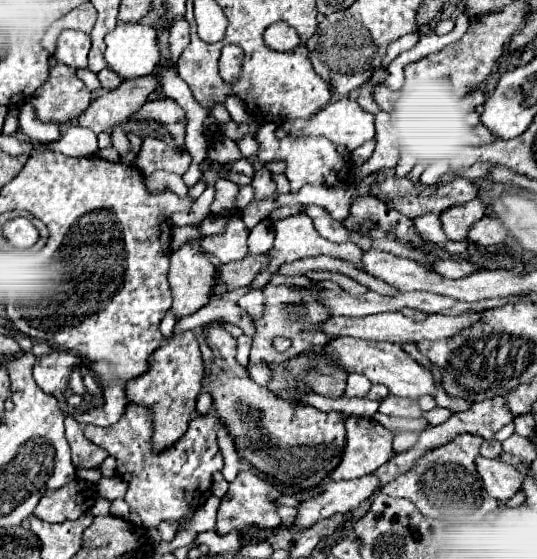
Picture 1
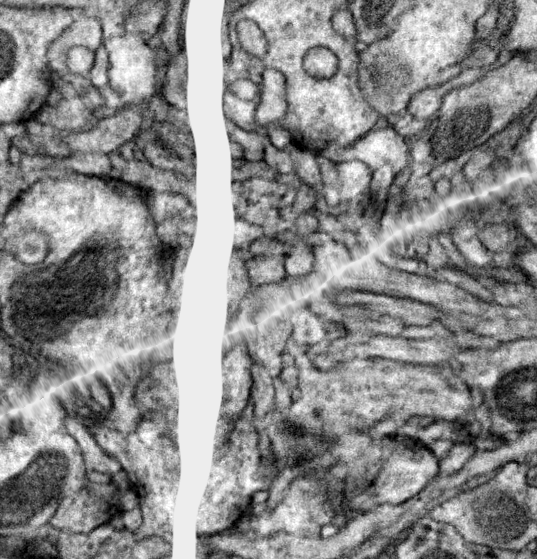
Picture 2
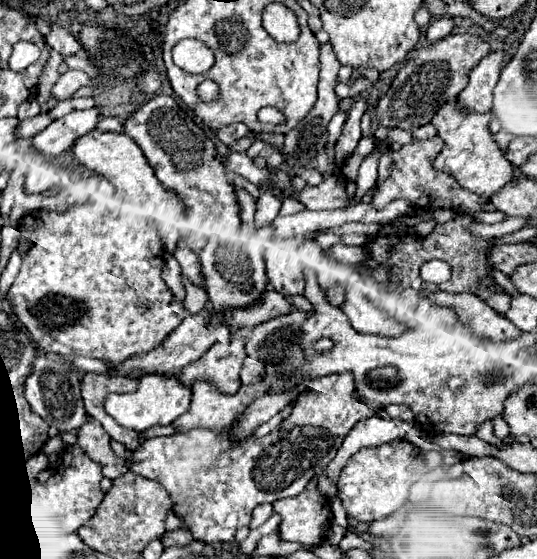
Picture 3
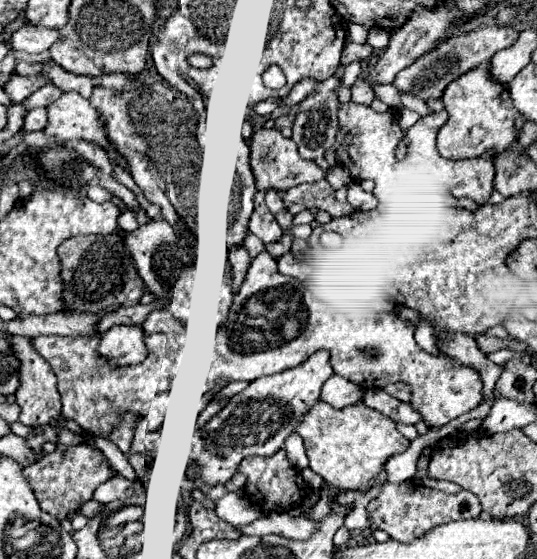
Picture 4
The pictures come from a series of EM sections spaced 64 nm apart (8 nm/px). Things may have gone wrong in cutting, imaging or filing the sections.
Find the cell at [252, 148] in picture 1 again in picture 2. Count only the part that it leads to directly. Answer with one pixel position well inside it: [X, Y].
[280, 162]

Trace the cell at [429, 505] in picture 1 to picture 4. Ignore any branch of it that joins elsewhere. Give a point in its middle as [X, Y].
[508, 473]

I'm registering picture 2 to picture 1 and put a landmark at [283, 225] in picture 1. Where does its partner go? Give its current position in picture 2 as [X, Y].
[320, 251]

